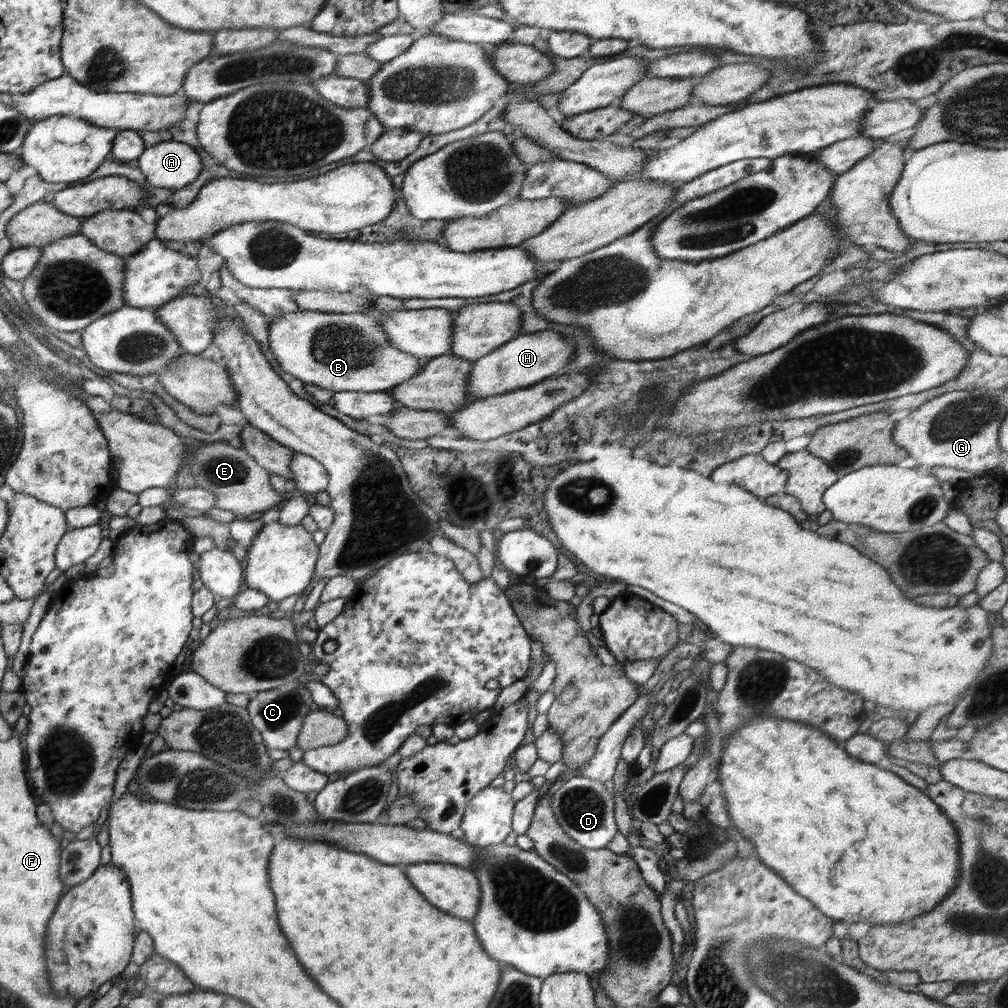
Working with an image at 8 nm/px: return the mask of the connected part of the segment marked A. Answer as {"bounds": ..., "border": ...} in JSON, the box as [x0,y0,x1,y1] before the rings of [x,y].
{"bounds":[137,141,202,189],"border":[[[178,141],[143,148],[137,159],[138,168],[154,187],[181,189],[202,171],[200,156],[190,145]]]}

